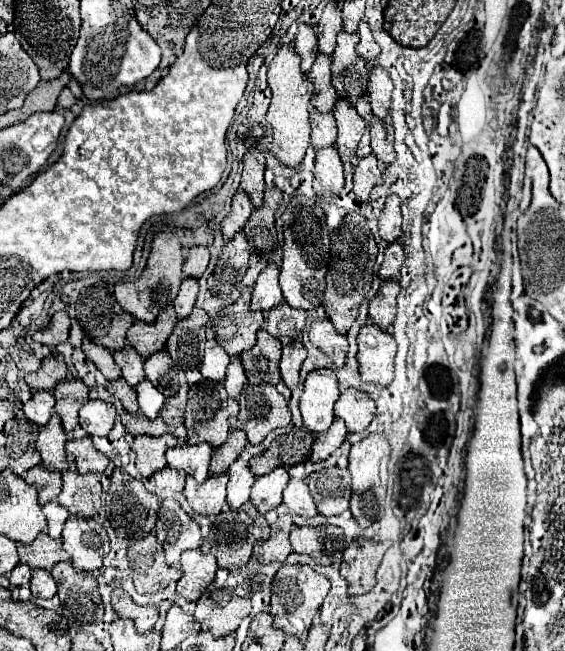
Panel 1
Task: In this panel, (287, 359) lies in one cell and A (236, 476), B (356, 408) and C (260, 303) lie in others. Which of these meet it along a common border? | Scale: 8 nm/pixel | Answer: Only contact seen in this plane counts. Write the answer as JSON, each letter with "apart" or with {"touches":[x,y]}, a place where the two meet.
{"A":"apart","B":"apart","C":"apart"}

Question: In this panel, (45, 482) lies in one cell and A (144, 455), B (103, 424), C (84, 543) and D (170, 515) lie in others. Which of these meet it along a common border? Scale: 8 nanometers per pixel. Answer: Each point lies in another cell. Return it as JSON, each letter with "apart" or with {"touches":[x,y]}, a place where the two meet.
{"A":"apart","B":"apart","C":"apart","D":"apart"}

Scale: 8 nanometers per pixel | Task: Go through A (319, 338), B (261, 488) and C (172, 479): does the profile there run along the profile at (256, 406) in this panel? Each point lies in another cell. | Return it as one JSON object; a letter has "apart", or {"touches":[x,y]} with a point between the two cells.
{"A":"apart","B":"apart","C":"apart"}

